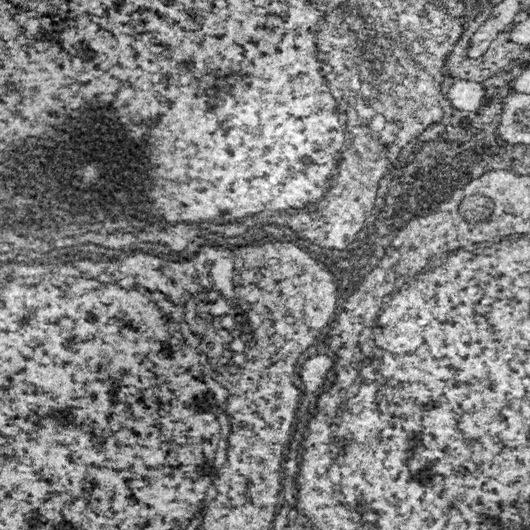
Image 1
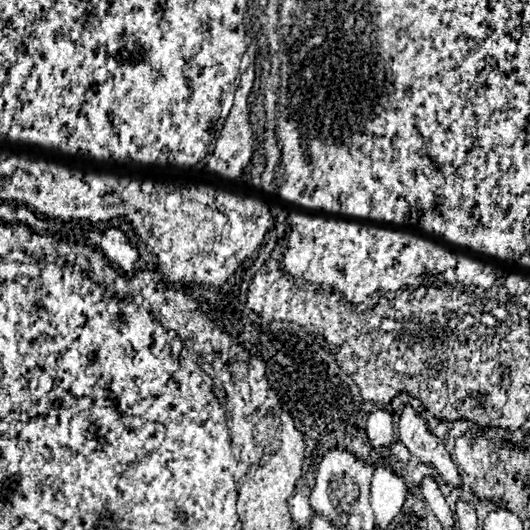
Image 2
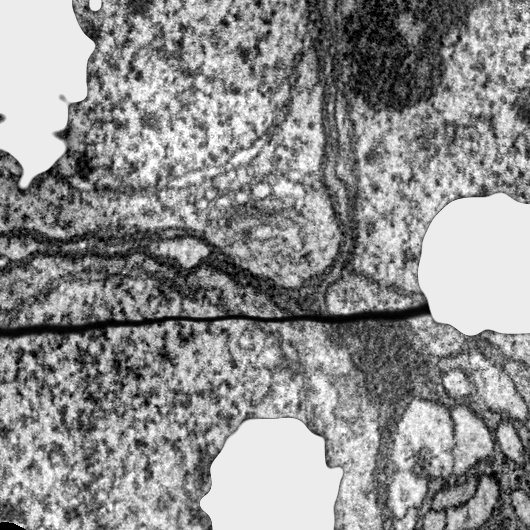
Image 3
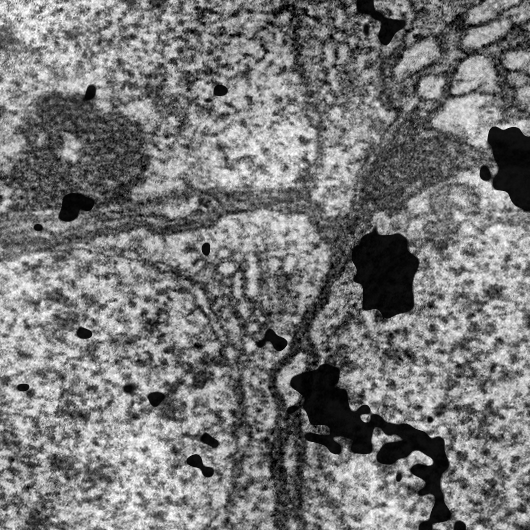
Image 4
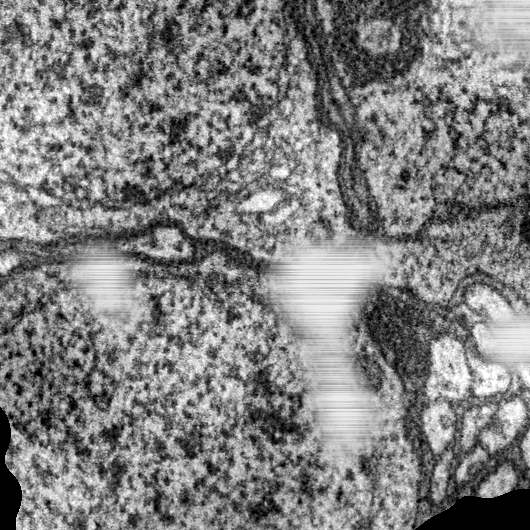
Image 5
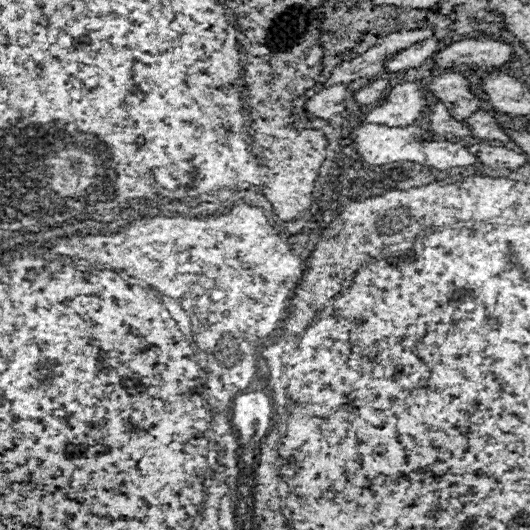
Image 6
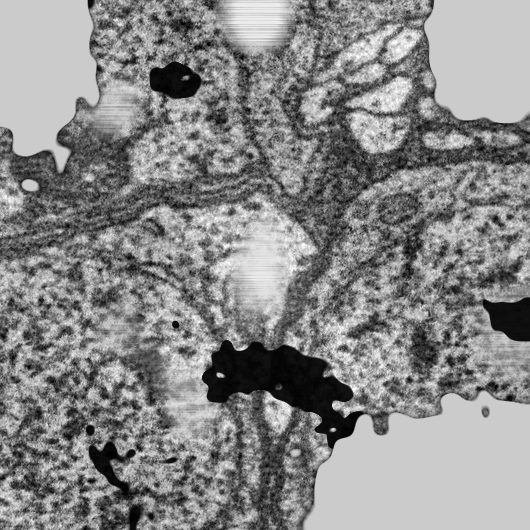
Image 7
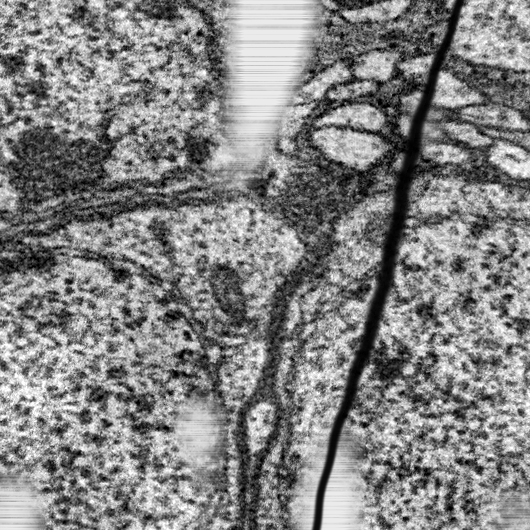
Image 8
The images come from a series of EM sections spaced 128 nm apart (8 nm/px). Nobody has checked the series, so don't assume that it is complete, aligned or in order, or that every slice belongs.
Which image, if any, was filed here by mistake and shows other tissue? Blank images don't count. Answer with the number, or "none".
none

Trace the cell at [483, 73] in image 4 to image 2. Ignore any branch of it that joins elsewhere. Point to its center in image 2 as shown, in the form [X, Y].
[387, 492]

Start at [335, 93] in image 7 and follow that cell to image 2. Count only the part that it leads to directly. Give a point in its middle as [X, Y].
[422, 445]

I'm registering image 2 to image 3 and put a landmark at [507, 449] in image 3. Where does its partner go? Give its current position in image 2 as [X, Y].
[430, 483]

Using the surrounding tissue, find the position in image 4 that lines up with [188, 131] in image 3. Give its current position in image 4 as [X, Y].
[180, 369]

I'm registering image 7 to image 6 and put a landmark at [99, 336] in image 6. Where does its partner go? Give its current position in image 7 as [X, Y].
[123, 335]

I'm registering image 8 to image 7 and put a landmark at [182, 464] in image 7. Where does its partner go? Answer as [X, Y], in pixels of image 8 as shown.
[166, 471]

